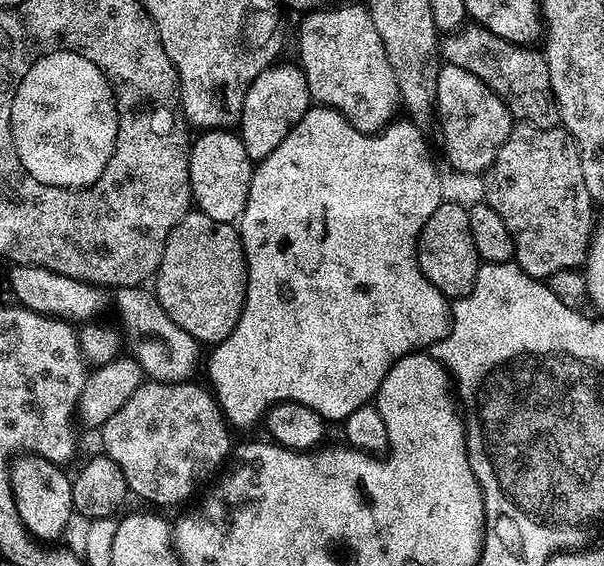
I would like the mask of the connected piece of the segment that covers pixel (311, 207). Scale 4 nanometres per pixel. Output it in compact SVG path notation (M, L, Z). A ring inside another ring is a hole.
M311 105L306 115L276 144L276 148L254 167L248 204L240 219L242 247L246 253L246 299L240 320L228 337L213 347L210 354L212 393L227 421L236 426L250 426L276 402L299 402L315 410L324 420L344 420L356 408L367 405L377 395L384 376L404 356L433 348L450 330L452 306L424 276L418 266L418 237L432 212L444 200L438 170L430 159L426 138L409 120L395 120L376 134L362 134L343 114L329 106Z

